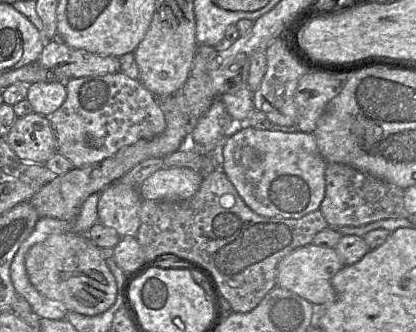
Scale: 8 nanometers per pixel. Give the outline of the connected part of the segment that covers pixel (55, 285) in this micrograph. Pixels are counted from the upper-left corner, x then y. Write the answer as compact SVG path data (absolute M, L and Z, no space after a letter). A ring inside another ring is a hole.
M75 232L50 235L27 252L25 266L32 285L44 296L63 303L69 312L94 316L107 311L117 297L117 284L106 260L87 236Z

